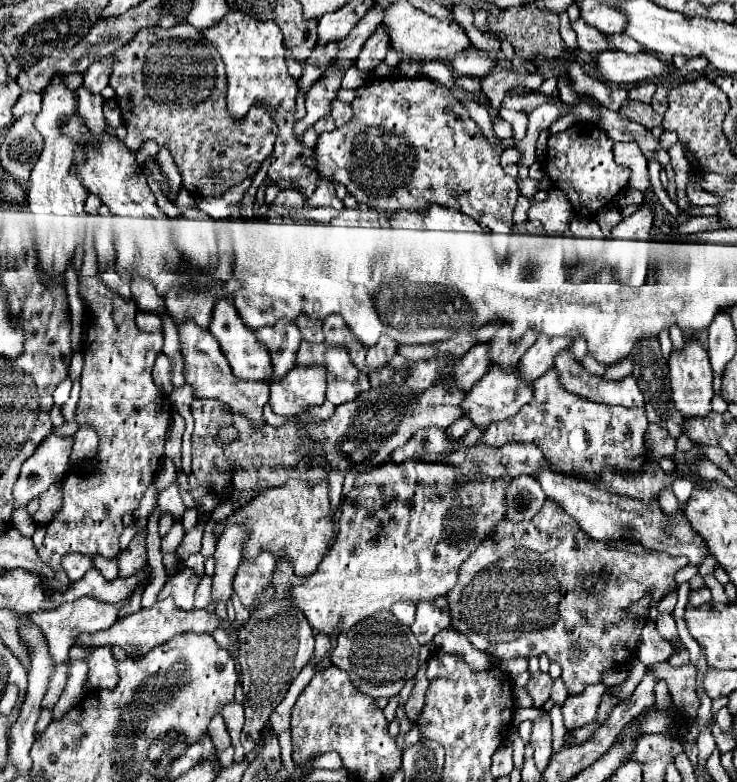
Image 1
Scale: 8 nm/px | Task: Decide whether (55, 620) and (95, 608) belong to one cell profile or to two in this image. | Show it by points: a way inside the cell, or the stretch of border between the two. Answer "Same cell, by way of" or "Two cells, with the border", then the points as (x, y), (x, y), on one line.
Same cell, by way of (56, 622)

